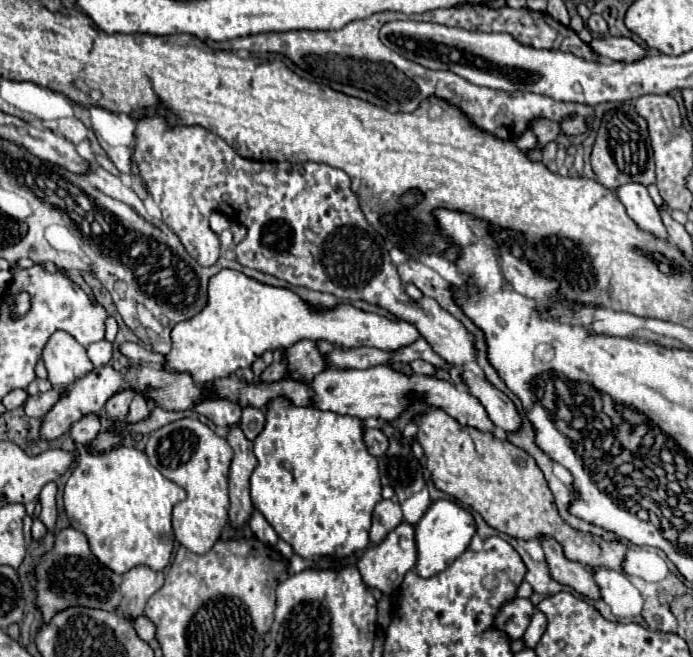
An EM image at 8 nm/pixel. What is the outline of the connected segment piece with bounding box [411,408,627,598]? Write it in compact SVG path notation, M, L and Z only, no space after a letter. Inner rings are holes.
M429 408L425 414L415 416L411 422L419 428L415 440L421 444L425 452L425 464L431 472L437 490L451 494L465 506L479 512L491 528L503 534L523 540L535 540L541 536L539 544L545 552L545 562L549 566L551 578L563 586L577 590L587 598L599 598L599 588L593 582L591 568L605 566L621 570L627 546L619 540L607 542L599 536L577 532L575 528L565 524L565 520L561 520L557 512L553 494L549 492L543 472L537 468L535 460L527 452L513 446L511 442L497 440L487 432L479 432L475 428L467 430L439 408ZM559 544L563 546L563 550Z

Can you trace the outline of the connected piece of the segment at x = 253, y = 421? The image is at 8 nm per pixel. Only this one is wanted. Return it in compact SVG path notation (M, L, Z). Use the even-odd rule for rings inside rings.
M245 408L239 426L241 426L243 434L247 436L247 440L255 440L265 428L265 412L261 412L257 408Z

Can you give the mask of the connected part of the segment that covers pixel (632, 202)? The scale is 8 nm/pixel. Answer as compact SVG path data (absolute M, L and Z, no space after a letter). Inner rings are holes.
M625 184L617 190L617 198L621 200L621 204L625 206L629 218L645 232L653 234L655 238L667 240L669 234L665 232L665 226L661 222L661 214L655 206L655 202L651 200L647 188L643 184Z

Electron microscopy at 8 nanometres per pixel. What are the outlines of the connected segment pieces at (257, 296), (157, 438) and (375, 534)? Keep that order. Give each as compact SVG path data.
M221 270L209 280L209 302L191 320L177 324L171 332L171 352L165 368L191 372L195 384L231 376L237 368L251 366L263 352L289 348L301 340L327 340L341 348L371 346L397 352L417 340L417 328L407 320L391 320L363 312L351 304L339 304L331 312L311 312L309 306L287 288L259 284L237 270Z
M183 418L183 420L177 420L177 422L171 422L171 424L167 424L167 426L163 426L163 428L159 428L157 432L151 432L149 434L149 440L147 440L147 446L145 446L145 452L147 452L147 456L149 456L149 462L165 476L165 478L169 478L169 480L173 480L175 484L179 484L185 492L187 492L187 498L185 498L185 502L179 502L179 504L175 504L175 508L173 508L173 530L175 530L175 538L177 538L177 542L179 544L183 544L185 548L189 548L191 552L195 552L195 554L207 554L211 548L213 548L213 544L219 540L219 536L221 536L221 532L223 532L223 528L225 528L225 524L227 524L227 512L229 512L229 496L227 496L227 478L229 478L229 464L231 464L231 458L233 458L233 450L229 448L229 444L227 444L227 440L225 438L219 438L207 424L203 424L203 422L199 422L199 420L195 420L195 418Z
M381 500L373 510L373 526L369 538L373 544L379 544L397 524L401 524L401 510L397 500Z

